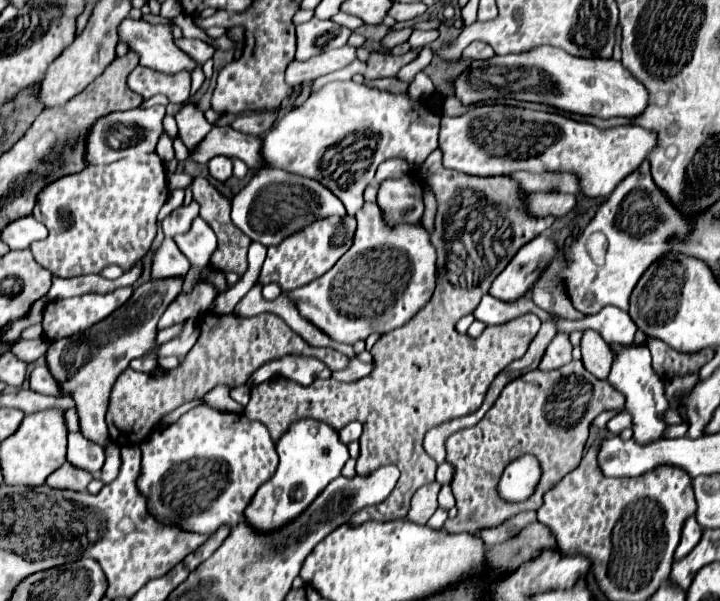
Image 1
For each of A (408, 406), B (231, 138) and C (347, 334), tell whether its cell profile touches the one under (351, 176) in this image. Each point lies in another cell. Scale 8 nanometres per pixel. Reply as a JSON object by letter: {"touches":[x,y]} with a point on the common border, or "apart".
{"A":{"touches":[424,160]},"B":{"touches":[261,150]},"C":{"touches":[360,208]}}

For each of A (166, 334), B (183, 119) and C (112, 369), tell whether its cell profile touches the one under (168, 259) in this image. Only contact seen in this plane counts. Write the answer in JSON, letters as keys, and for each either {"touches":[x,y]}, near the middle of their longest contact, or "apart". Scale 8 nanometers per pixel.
{"A":"apart","B":"apart","C":{"touches":[168,276]}}

